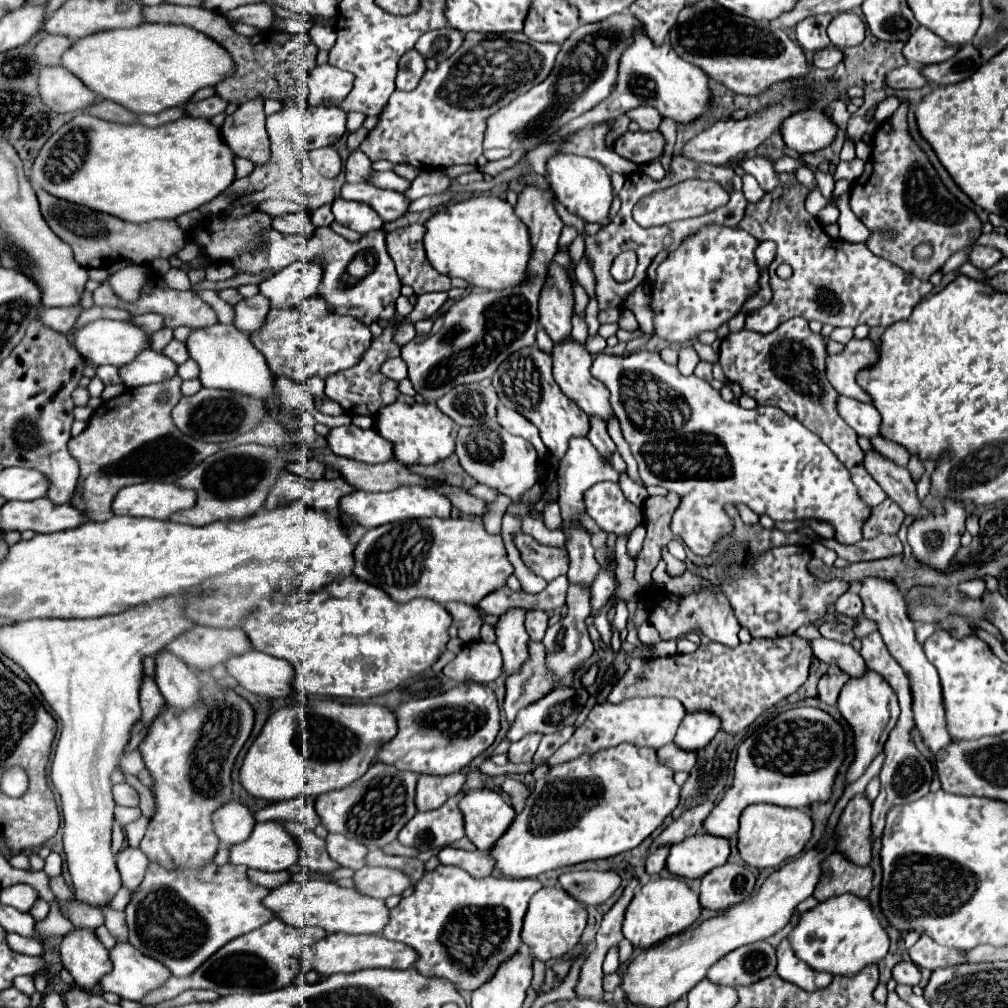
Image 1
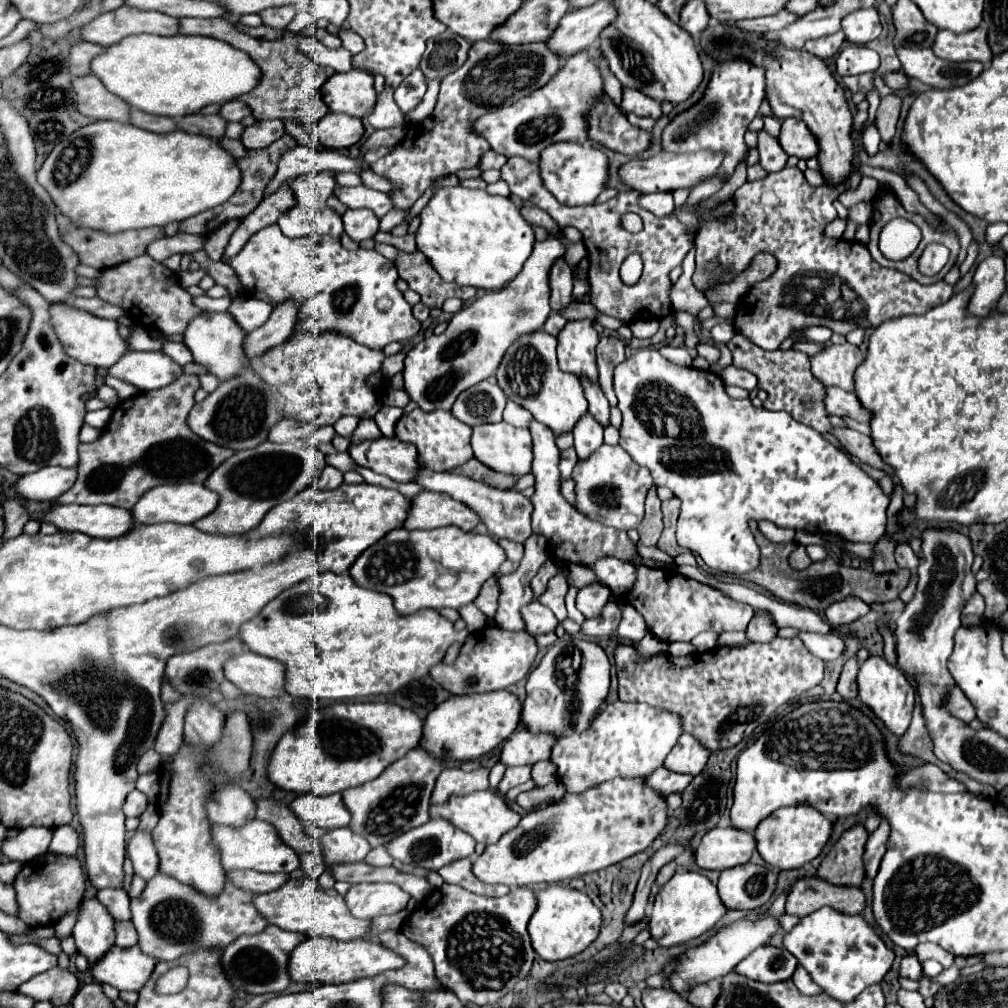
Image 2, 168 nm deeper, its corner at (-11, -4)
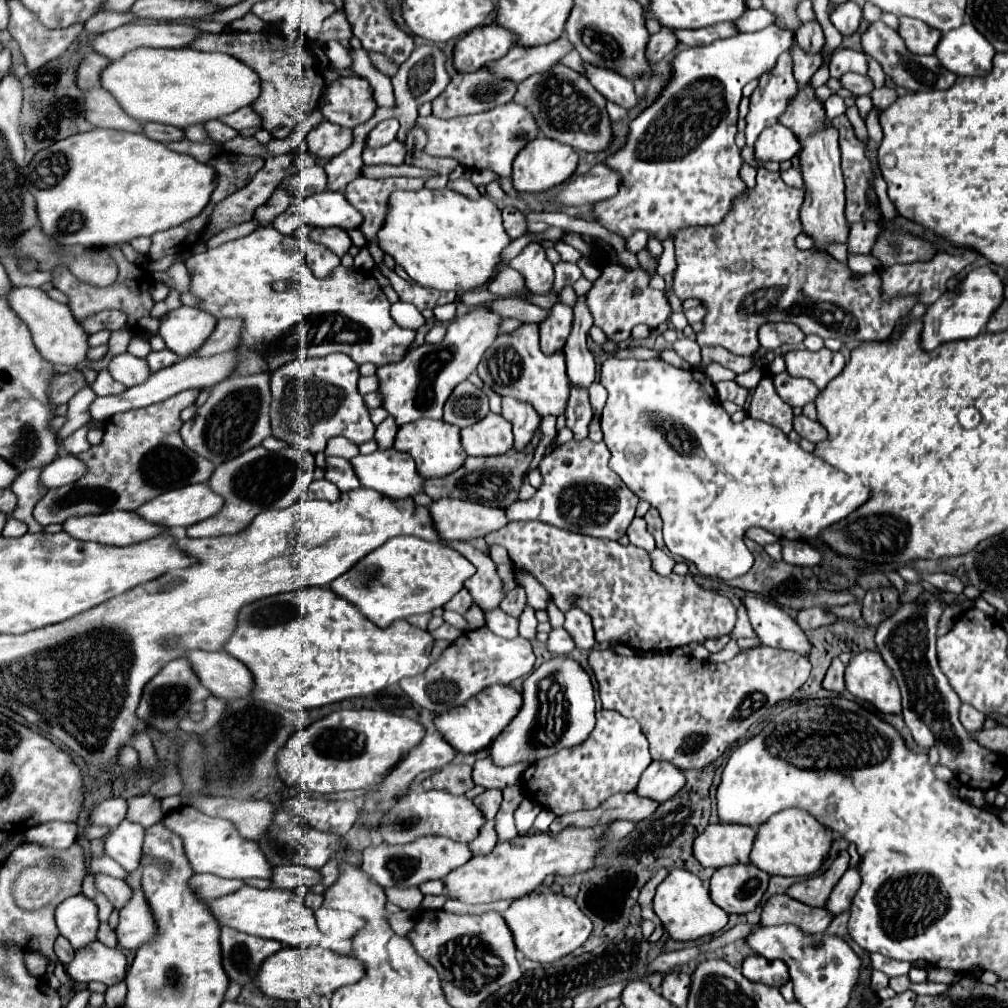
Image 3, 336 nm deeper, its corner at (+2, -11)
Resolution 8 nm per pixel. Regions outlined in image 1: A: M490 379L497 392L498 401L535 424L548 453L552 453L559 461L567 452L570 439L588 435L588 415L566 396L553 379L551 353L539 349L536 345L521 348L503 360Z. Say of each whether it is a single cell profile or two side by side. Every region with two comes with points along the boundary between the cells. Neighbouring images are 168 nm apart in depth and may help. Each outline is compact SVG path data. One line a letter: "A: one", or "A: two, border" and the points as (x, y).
A: one

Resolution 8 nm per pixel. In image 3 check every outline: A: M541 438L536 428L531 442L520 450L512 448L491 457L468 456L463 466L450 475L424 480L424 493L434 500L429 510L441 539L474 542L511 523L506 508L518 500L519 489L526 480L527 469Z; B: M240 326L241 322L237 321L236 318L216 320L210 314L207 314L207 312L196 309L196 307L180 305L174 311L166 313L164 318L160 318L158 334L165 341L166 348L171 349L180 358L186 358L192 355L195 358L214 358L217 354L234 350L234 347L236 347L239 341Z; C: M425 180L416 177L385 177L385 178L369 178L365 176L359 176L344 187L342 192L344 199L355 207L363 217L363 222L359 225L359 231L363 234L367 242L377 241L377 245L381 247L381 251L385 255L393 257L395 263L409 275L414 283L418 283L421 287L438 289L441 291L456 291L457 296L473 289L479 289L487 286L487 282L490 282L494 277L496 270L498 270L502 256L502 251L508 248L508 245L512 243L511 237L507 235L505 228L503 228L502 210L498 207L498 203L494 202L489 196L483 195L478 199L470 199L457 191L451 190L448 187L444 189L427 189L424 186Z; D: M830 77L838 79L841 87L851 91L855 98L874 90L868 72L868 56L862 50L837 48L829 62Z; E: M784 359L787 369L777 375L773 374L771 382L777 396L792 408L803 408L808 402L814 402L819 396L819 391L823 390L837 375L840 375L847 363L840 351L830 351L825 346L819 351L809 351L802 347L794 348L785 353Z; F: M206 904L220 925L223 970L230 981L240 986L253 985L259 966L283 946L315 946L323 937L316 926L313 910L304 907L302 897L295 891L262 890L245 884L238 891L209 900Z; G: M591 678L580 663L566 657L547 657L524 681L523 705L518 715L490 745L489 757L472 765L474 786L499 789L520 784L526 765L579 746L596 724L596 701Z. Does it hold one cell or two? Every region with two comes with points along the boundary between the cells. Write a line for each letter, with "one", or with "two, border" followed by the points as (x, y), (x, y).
A: two, border (434, 500), (443, 497), (458, 498), (505, 508)
B: two, border (217, 320), (207, 338), (193, 354)
C: two, border (424, 186), (410, 190), (394, 190), (389, 195), (386, 213), (375, 232), (375, 240)
D: two, border (865, 74), (847, 71), (839, 79)
E: two, border (784, 371), (792, 376), (808, 378), (820, 389)
F: two, border (220, 926), (230, 926), (241, 932), (278, 940), (284, 945)
G: two, border (487, 757), (497, 766), (525, 765)

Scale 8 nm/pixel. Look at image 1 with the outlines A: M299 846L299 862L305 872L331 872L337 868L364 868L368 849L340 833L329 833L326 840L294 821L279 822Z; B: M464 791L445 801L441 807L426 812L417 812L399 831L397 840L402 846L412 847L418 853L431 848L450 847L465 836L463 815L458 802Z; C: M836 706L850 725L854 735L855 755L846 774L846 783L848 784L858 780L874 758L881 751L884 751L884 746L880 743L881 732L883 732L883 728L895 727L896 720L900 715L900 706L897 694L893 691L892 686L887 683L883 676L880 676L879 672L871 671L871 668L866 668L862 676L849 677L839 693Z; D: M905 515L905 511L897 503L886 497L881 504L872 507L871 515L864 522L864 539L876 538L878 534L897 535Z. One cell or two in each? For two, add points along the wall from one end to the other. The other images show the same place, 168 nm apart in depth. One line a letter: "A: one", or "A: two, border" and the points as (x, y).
A: two, border (326, 840), (325, 850), (339, 866)
B: one
C: one
D: one

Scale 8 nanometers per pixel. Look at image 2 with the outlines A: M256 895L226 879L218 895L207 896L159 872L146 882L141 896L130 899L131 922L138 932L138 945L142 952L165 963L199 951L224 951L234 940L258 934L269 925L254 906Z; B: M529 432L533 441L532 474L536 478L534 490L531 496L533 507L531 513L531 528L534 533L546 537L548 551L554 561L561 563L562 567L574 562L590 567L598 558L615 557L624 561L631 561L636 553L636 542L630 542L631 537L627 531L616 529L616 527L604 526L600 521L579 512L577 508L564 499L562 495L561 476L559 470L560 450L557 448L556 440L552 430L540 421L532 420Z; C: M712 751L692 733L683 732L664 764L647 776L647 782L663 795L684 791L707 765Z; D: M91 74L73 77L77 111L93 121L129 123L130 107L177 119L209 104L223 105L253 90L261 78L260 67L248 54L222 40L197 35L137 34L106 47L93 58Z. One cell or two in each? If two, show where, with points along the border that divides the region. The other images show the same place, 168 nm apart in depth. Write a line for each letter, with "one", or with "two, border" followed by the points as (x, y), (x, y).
A: one
B: one
C: two, border (663, 765), (673, 771), (689, 773), (693, 777)
D: two, border (91, 74), (110, 92), (118, 95), (131, 106)

